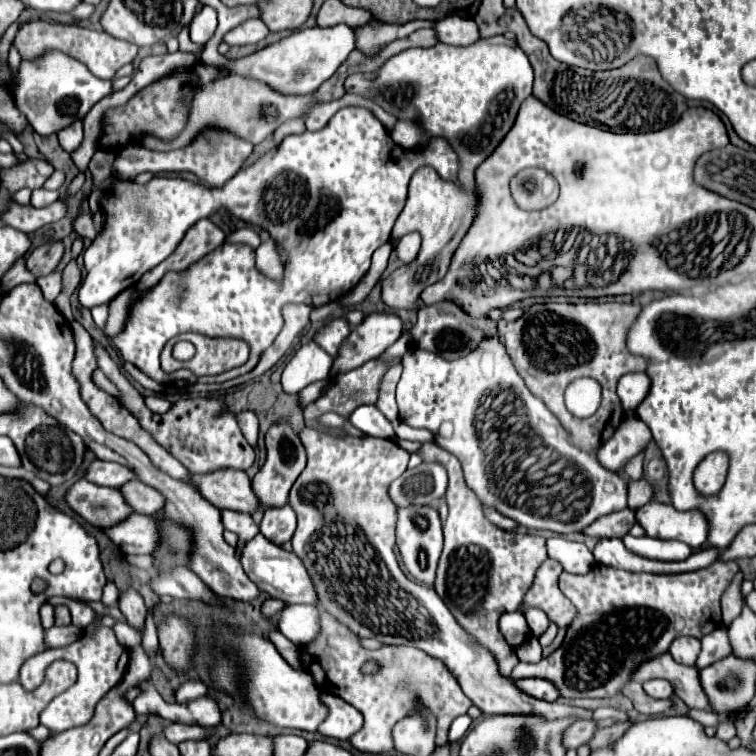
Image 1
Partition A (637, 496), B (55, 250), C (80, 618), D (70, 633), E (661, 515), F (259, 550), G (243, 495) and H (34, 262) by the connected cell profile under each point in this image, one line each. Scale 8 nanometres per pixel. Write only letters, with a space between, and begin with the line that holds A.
A
B H
C
D
E
F
G

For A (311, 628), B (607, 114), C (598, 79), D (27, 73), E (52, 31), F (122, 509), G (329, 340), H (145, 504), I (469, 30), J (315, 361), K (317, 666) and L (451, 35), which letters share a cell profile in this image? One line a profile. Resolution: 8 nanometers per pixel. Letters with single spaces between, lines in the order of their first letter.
A
B C
D
E
F
G
H
I L
J
K

